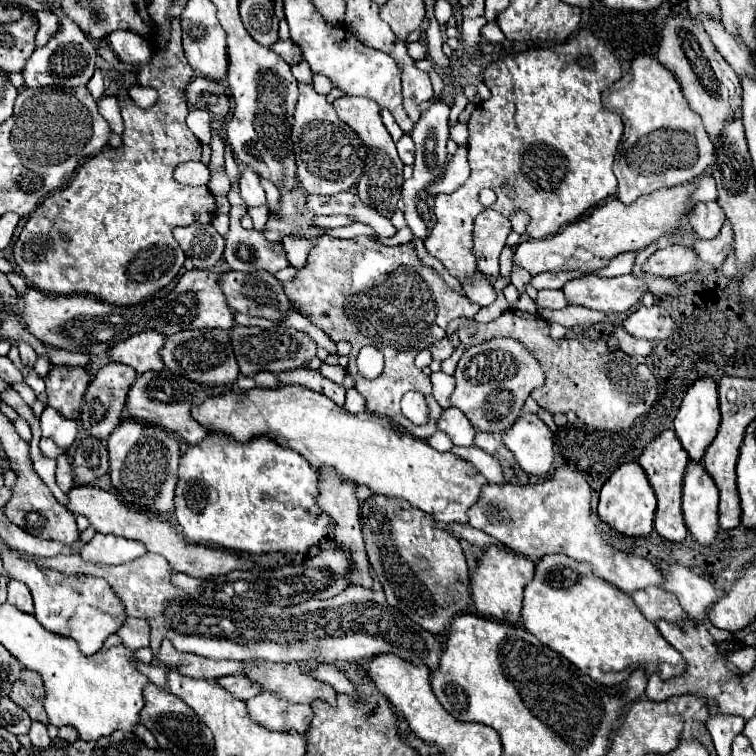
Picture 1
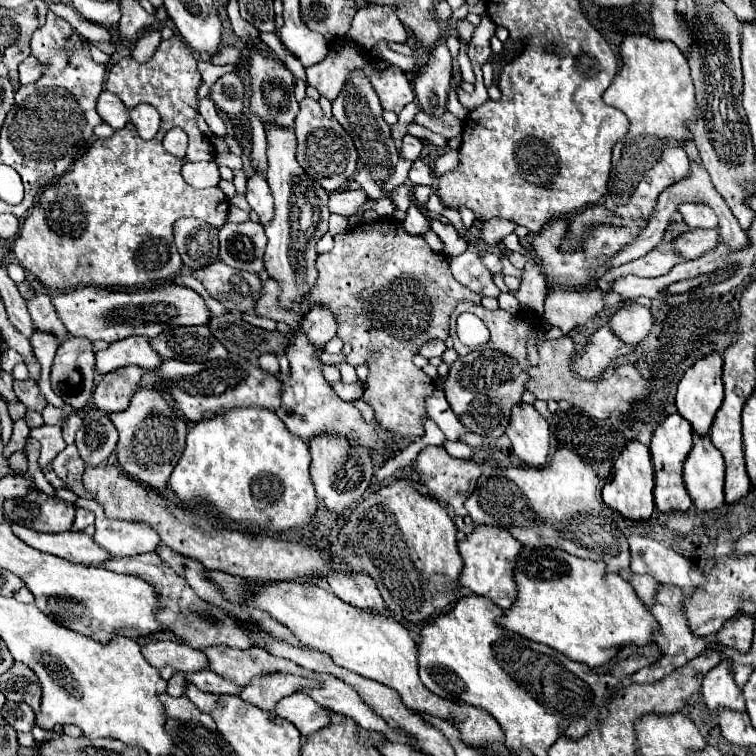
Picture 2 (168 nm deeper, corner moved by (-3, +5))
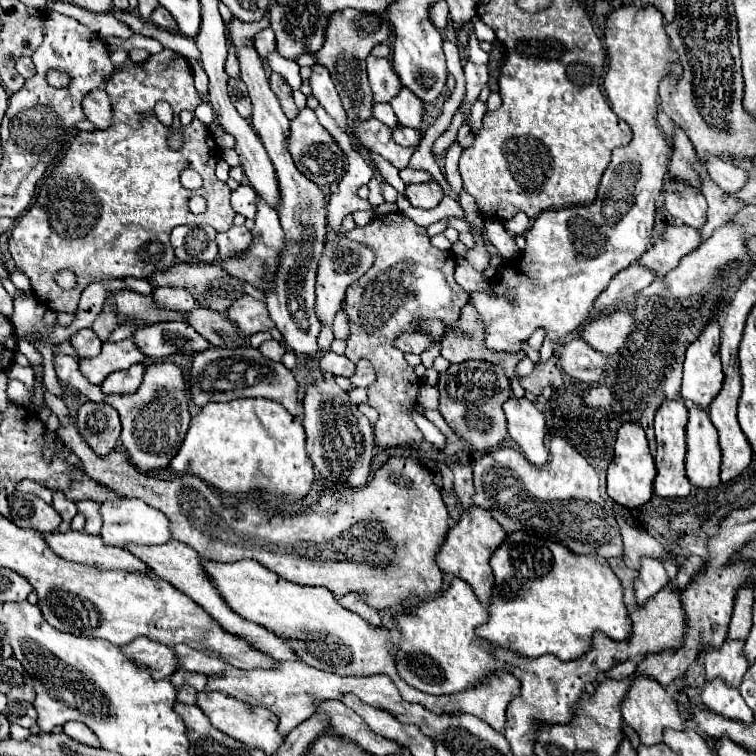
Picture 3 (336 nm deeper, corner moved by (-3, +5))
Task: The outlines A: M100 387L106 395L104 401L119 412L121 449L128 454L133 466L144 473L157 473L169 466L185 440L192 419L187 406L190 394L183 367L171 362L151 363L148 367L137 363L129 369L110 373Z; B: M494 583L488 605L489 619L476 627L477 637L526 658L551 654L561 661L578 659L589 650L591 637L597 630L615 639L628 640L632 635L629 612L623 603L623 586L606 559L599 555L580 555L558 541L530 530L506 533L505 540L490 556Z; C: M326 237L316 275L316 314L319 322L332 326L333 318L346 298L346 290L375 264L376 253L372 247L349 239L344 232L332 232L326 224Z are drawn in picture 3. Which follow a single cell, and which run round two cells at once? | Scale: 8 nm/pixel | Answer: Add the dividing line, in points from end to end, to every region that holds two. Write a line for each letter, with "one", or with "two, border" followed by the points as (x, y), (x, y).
A: two, border (146, 367), (140, 384), (131, 393), (110, 393), (106, 395)
B: one
C: one

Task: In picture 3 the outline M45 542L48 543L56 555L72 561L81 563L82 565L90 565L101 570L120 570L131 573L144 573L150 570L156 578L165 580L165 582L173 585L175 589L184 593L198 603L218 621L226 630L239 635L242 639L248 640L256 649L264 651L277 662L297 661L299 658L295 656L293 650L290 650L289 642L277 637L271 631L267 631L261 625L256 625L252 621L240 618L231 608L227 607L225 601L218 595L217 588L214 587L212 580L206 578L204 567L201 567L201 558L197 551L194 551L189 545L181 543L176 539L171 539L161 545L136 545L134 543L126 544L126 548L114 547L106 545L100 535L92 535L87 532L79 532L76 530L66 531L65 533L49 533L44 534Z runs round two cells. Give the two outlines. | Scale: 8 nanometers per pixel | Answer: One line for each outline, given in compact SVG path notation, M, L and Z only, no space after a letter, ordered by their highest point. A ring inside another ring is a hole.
M70 530L65 533L44 534L44 539L56 555L67 561L90 565L101 570L144 574L148 572L145 562L126 548L106 545L100 535Z
M172 538L171 541L167 541L167 543L161 545L136 545L129 543L126 544L126 549L138 557L138 559L145 562L148 570L153 572L156 578L165 580L165 582L173 585L175 589L193 599L195 603L201 605L226 630L241 636L242 639L248 640L256 649L264 651L267 655L276 659L277 662L300 662L293 650L290 650L289 642L285 642L285 640L277 637L271 631L268 632L261 625L256 625L252 621L240 618L240 615L237 615L237 613L231 611L231 608L227 607L221 595L218 595L217 588L214 587L212 580L206 578L204 567L201 567L202 557L200 557L197 551L189 547L189 545Z

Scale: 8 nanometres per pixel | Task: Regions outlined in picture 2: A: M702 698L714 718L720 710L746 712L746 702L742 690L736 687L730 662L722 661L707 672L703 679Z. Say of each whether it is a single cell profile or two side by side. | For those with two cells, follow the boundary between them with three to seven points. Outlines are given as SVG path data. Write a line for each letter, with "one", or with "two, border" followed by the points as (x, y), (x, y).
A: one

